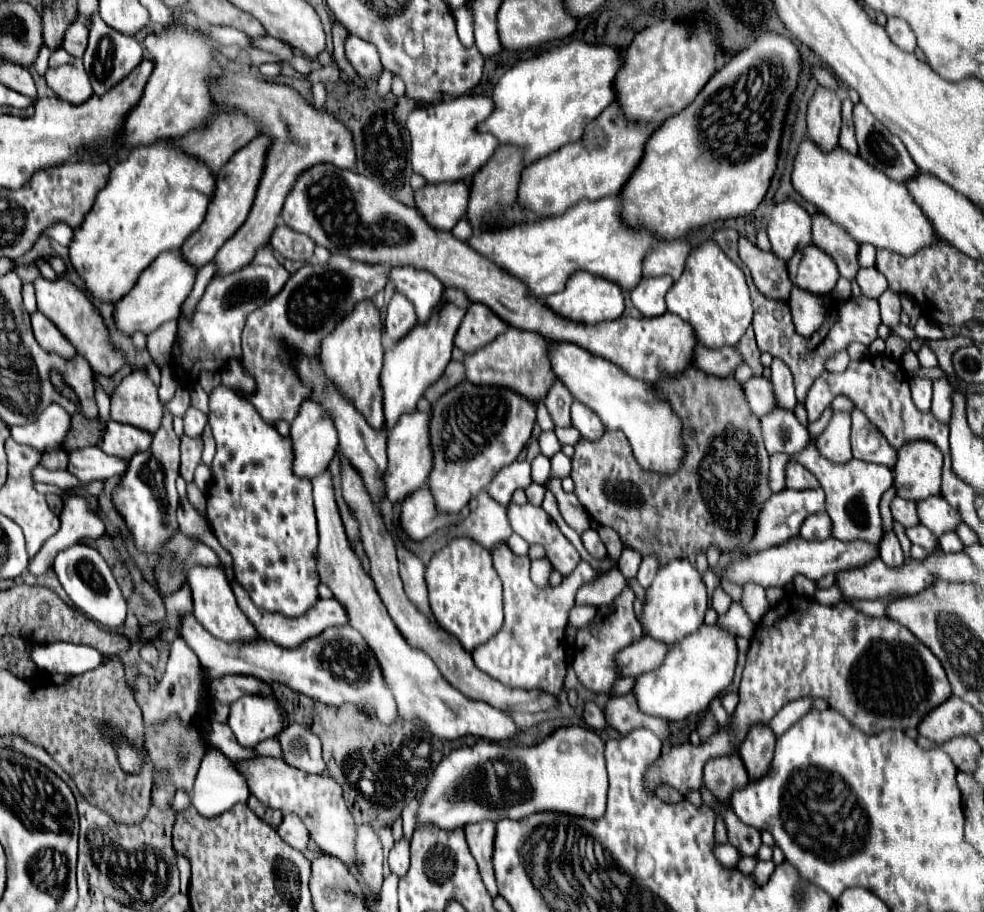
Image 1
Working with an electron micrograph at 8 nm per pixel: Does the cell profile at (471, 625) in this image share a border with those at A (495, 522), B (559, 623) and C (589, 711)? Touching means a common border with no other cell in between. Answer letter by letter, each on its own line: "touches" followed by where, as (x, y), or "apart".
A: touches (472, 540)
B: touches (501, 602)
C: apart

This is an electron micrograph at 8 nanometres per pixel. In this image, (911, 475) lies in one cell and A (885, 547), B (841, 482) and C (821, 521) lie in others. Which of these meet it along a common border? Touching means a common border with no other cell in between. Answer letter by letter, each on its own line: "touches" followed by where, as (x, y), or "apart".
A: apart
B: touches (892, 477)
C: apart

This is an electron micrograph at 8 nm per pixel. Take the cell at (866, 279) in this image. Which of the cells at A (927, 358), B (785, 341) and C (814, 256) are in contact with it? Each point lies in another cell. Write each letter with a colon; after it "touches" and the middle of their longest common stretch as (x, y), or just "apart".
A: apart
B: touches (869, 298)
C: apart

